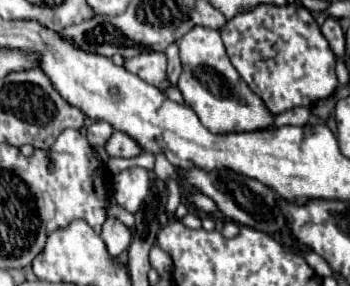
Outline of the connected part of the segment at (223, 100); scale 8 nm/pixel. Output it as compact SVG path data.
M195 26L179 40L179 58L183 64L183 72L177 88L183 94L183 100L189 108L193 108L199 120L211 132L249 132L273 126L273 116L267 114L267 108L255 94L251 94L249 86L235 74L235 68L225 54L225 46L217 30Z

